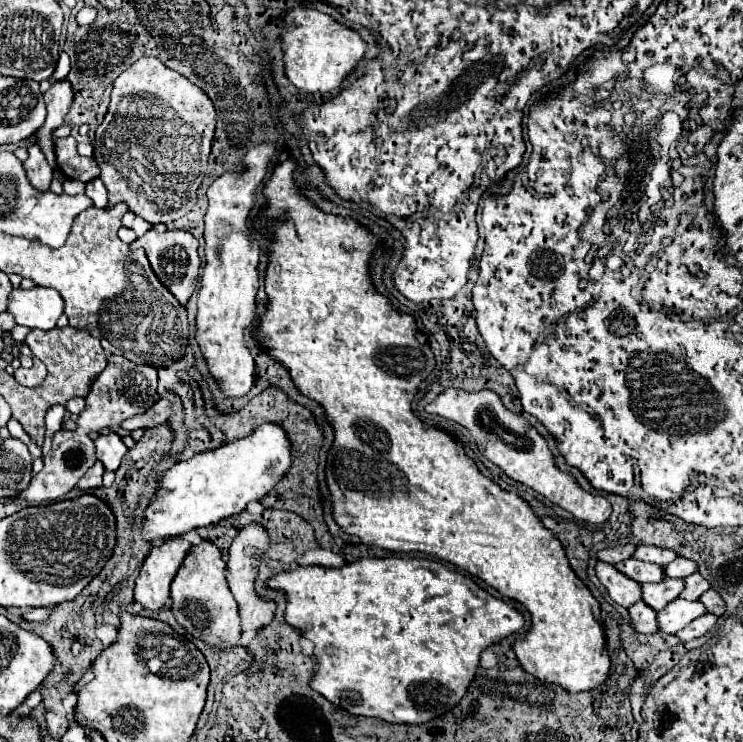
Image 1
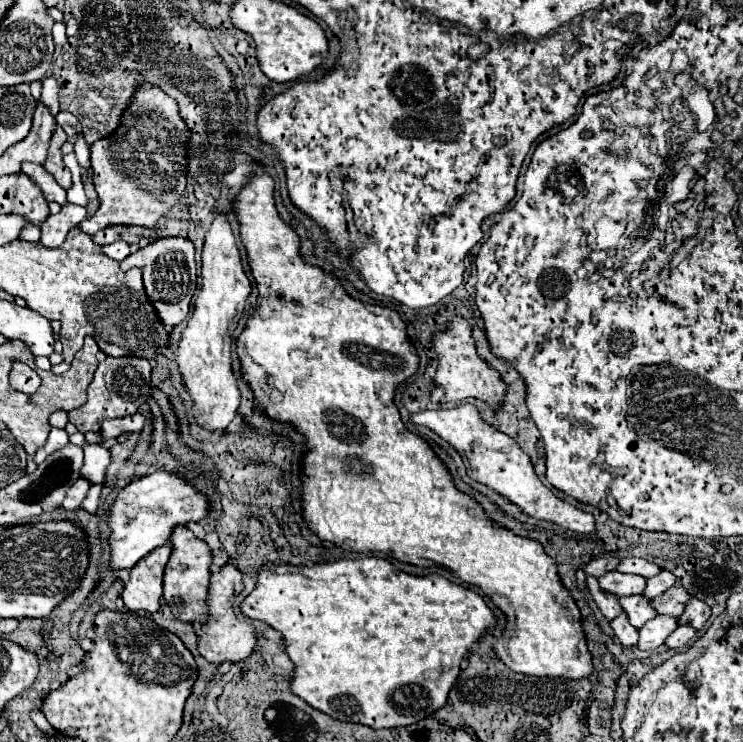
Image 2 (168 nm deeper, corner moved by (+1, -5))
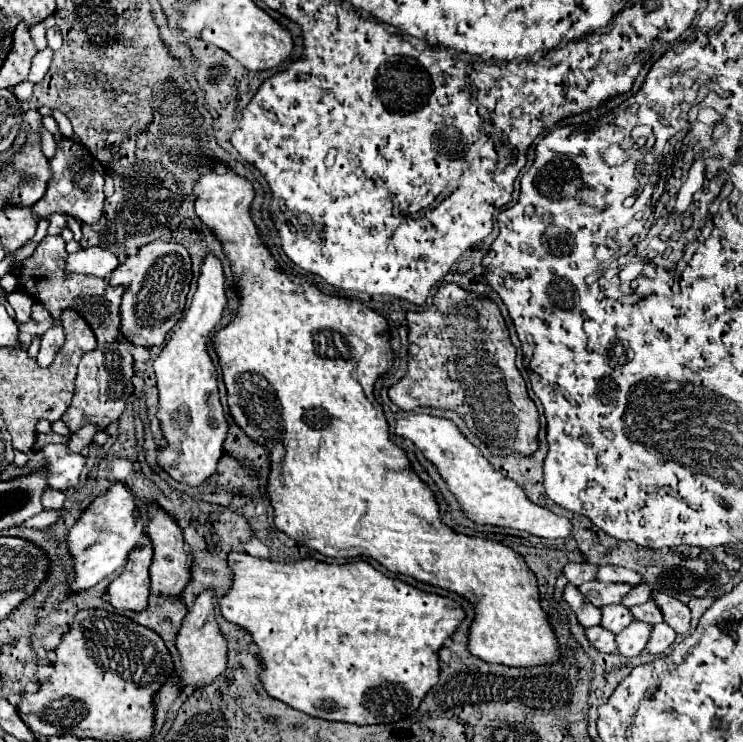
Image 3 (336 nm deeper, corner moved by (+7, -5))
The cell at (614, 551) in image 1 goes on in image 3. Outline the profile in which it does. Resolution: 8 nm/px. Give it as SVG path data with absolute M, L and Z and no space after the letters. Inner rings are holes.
M581 562L581 564L567 564L563 574L567 576L567 580L575 586L581 586L583 582L595 580L597 576L597 566L589 564L589 562Z

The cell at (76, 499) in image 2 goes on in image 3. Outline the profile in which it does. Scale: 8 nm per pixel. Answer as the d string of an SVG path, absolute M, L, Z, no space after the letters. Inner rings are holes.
M49 490L43 494L43 508L63 508L65 502L65 492L63 490Z

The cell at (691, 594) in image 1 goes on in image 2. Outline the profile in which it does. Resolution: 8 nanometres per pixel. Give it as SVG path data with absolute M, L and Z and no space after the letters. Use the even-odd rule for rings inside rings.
M675 584L673 588L669 588L667 592L663 592L661 596L653 598L651 604L655 608L657 614L667 614L667 616L681 616L685 610L685 604L689 600L689 592L685 588L681 588L679 584Z

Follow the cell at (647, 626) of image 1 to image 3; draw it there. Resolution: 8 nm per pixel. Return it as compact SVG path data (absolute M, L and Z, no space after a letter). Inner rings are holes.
M595 626L595 628L587 628L587 638L595 644L597 650L601 652L617 652L617 640L615 640L615 634L609 632L607 628L603 626Z

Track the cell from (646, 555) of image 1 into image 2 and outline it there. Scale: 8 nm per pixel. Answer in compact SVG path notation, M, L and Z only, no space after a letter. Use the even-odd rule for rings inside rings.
M625 558L619 562L619 566L615 568L617 572L627 572L627 574L639 574L643 578L651 578L655 576L661 568L649 560L641 560L641 558Z

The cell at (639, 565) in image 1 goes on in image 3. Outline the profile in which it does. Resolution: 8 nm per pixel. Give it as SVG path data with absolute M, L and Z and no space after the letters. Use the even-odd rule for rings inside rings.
M591 580L579 586L579 590L587 596L587 600L591 600L595 606L605 606L605 604L613 604L613 602L621 602L623 596L631 590L631 584L623 584L623 582L599 582L599 580Z

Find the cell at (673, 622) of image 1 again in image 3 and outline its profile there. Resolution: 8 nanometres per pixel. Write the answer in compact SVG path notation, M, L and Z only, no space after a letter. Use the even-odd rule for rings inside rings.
M633 622L633 624L629 624L623 632L617 634L617 638L619 638L617 652L627 656L627 658L639 656L645 650L649 638L651 638L651 630L653 630L653 626L647 624L647 622Z

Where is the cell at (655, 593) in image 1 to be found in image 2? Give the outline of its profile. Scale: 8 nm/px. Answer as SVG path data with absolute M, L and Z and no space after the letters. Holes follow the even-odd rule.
M623 596L619 598L619 604L627 614L629 624L633 624L635 628L641 628L645 622L657 616L657 612L651 608L651 600L645 600L643 596Z

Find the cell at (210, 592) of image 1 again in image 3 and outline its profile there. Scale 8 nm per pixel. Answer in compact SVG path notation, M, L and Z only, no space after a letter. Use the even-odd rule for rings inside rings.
M149 506L149 514L151 514L151 520L147 522L147 534L151 534L151 544L153 544L153 550L155 550L153 564L149 568L151 586L159 594L167 594L169 598L179 598L183 594L185 586L191 582L191 570L187 568L187 562L189 562L187 544L183 540L181 528L171 520L171 516L163 508Z

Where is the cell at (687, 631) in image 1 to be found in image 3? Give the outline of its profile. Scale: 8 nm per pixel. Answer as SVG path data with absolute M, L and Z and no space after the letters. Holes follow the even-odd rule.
M665 622L657 624L657 626L653 626L653 634L649 638L647 650L651 654L661 654L661 652L665 652L665 650L669 650L673 646L675 638L677 638L677 634L675 634L675 630L671 626L667 626Z

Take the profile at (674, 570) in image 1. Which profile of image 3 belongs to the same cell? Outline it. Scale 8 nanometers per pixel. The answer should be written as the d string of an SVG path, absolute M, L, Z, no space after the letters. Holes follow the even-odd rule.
M641 582L641 584L637 584L637 586L621 600L621 604L625 604L627 608L633 608L633 606L637 606L637 604L647 602L649 598L651 598L651 588L649 588L649 584Z

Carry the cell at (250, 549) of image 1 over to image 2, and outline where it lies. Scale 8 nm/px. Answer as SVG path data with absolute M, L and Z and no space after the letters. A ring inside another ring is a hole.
M225 564L219 574L211 576L211 586L209 586L209 596L207 596L209 614L207 614L205 624L199 628L197 650L205 660L213 664L221 664L221 662L237 664L245 660L257 644L257 632L253 630L253 626L247 622L239 622L237 616L233 614L233 600L241 590L243 590L241 572L233 564Z

